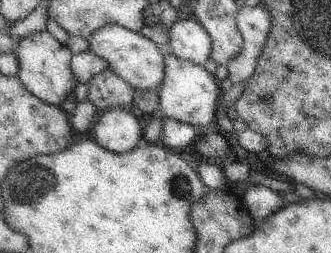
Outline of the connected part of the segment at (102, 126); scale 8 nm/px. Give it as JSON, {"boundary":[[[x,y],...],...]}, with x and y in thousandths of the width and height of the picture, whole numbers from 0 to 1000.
{"boundary":[[[335,427],[299,451],[284,557],[332,605],[381,605],[429,569],[429,486],[381,431]]]}

